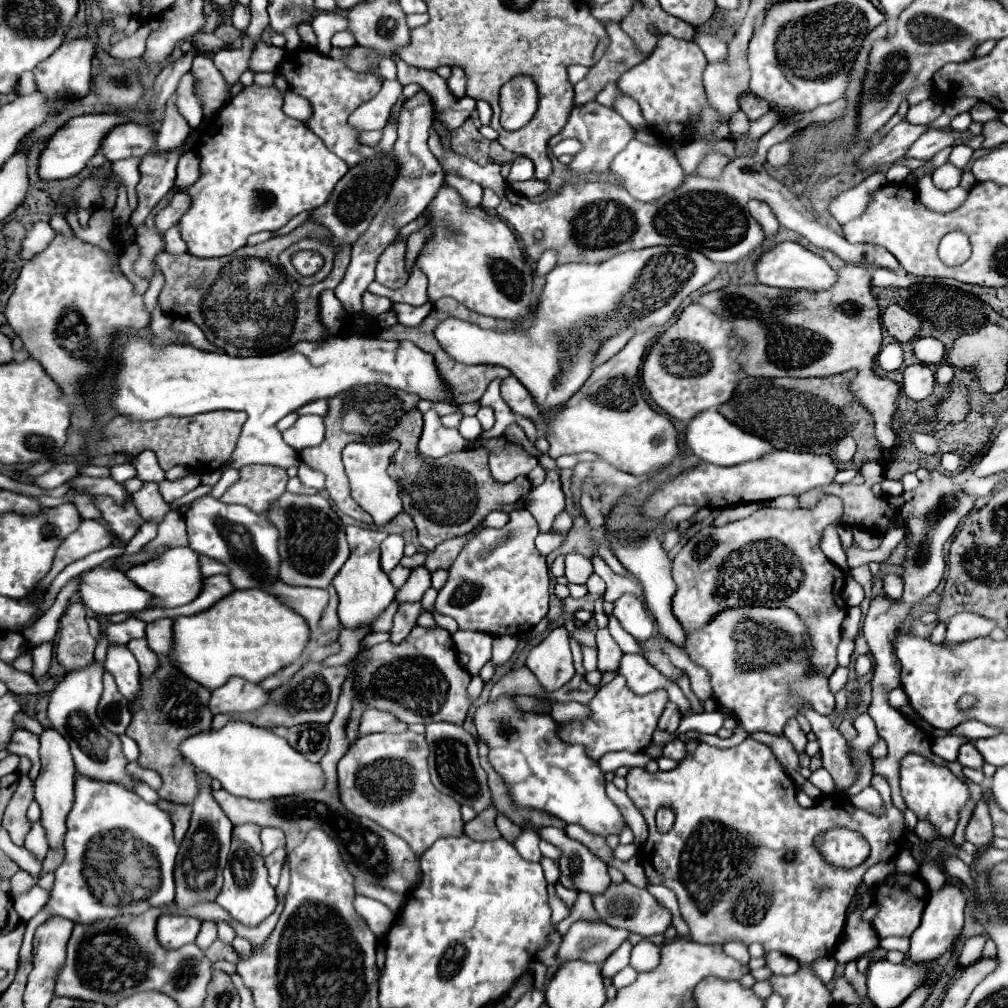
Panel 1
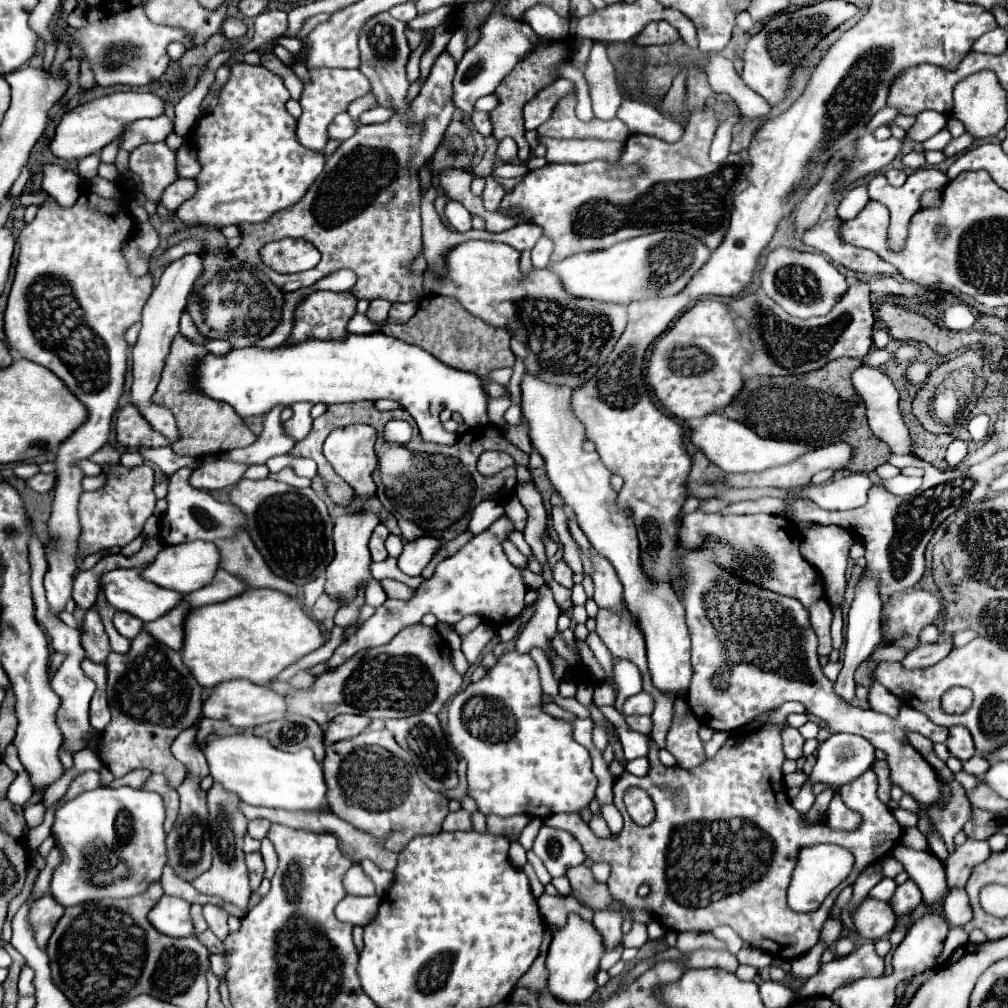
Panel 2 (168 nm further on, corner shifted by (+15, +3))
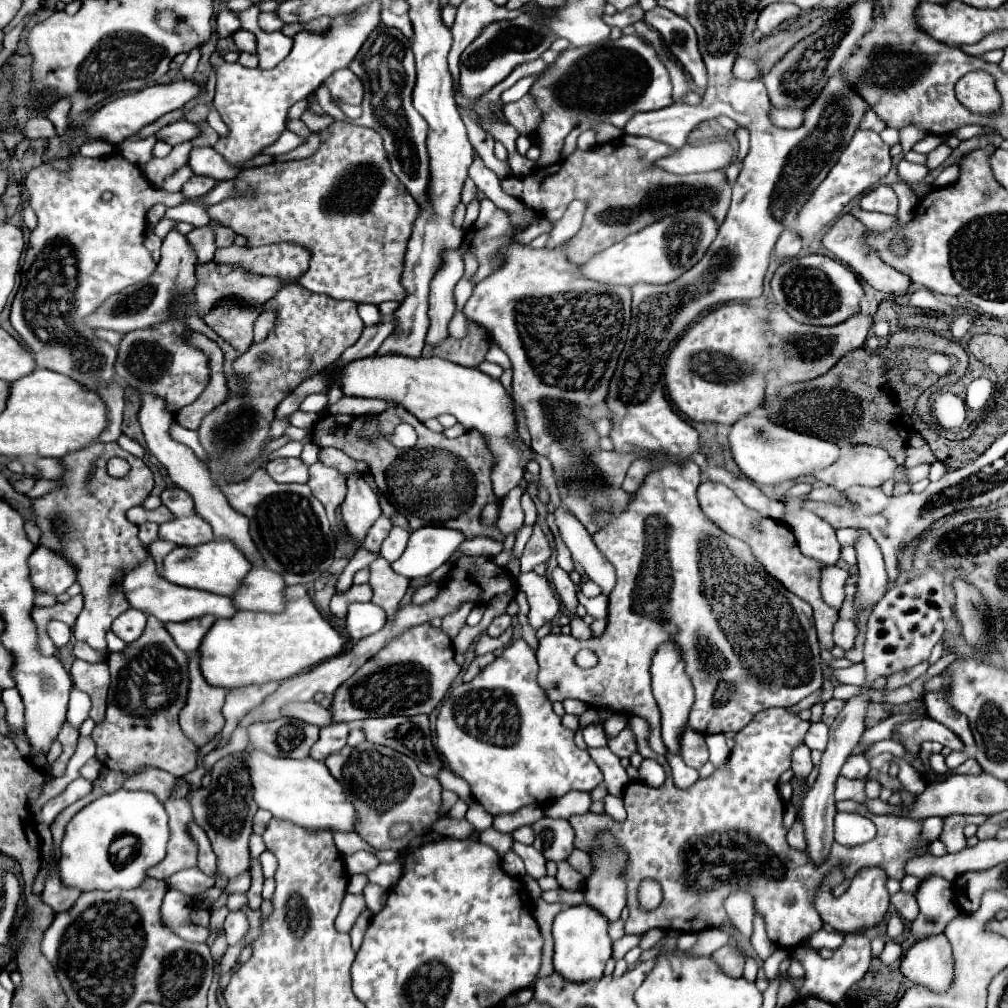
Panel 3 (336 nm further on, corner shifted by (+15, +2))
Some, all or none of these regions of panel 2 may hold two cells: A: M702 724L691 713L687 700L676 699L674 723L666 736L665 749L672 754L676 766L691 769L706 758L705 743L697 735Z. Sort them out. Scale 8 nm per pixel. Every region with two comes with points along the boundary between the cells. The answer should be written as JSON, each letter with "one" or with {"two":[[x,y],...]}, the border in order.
{"A":"one"}

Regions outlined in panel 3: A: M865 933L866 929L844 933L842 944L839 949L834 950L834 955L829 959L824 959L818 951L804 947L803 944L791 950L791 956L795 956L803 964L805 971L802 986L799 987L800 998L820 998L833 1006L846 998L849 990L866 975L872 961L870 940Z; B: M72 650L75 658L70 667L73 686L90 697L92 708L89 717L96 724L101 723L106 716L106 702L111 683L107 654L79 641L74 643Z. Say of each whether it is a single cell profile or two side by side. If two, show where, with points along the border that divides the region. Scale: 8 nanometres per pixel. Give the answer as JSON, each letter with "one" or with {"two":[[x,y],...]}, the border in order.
{"A":"one","B":{"two":[[75,658],[89,662],[105,661]]}}

